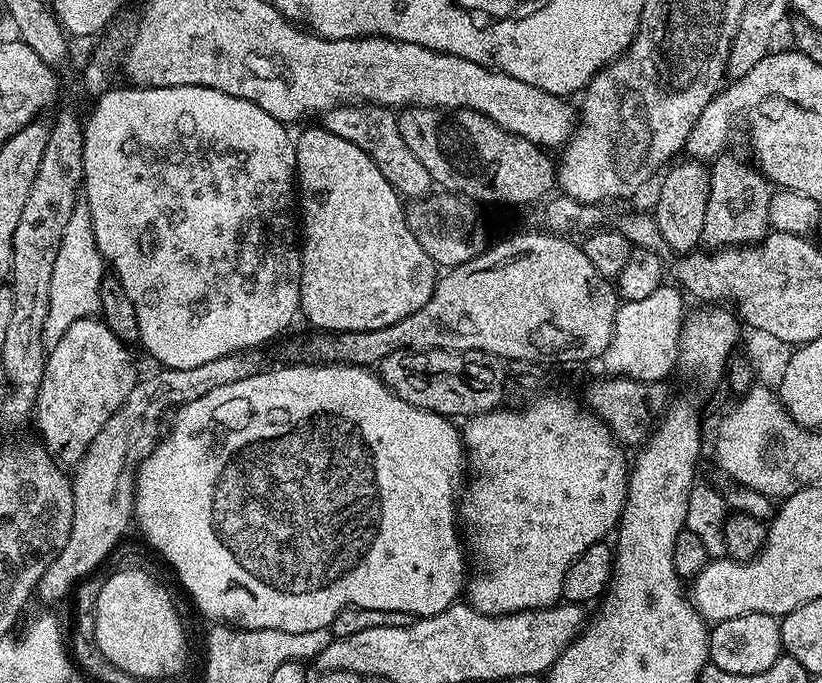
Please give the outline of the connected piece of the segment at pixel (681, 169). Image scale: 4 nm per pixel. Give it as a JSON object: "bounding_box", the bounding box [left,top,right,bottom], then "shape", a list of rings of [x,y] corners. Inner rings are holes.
{"bounding_box":[652,160,710,254],"shape":[[[685,160],[676,165],[662,180],[656,196],[656,206],[652,210],[653,220],[663,236],[665,245],[675,253],[687,254],[695,251],[703,239],[706,205],[709,201],[709,174],[710,170],[701,161]]]}

